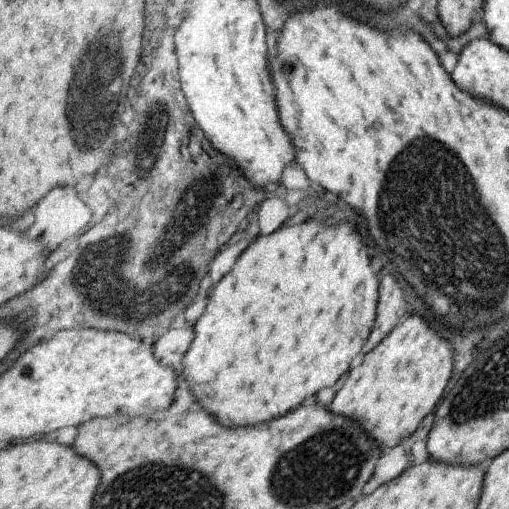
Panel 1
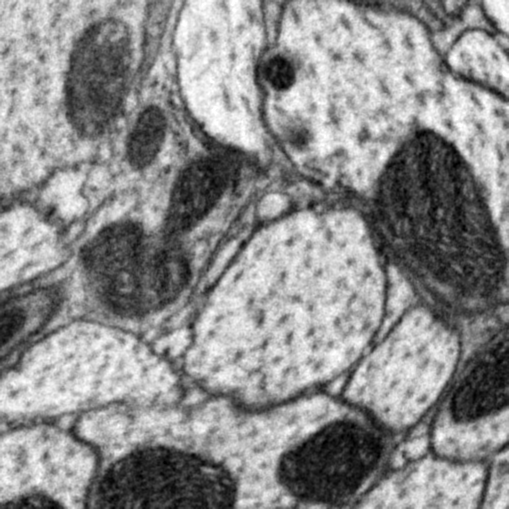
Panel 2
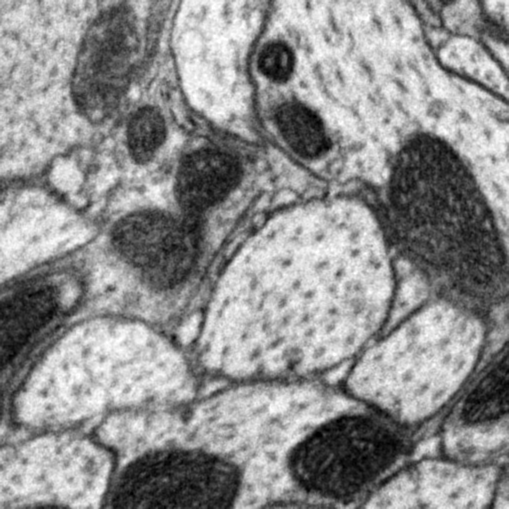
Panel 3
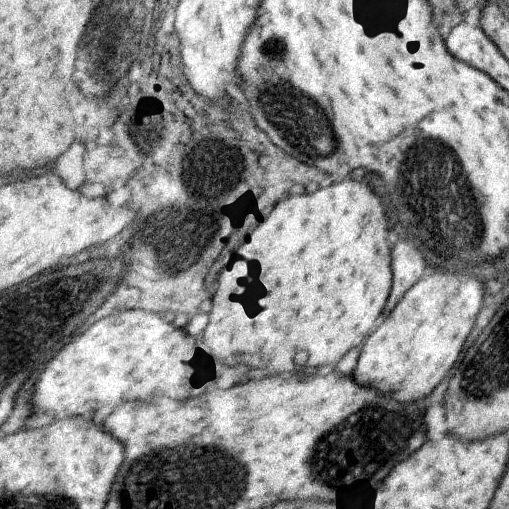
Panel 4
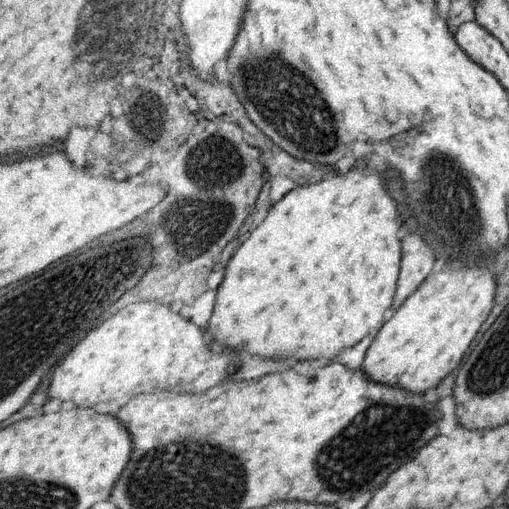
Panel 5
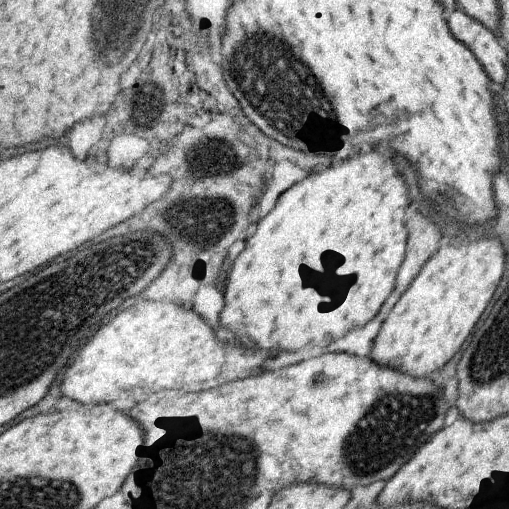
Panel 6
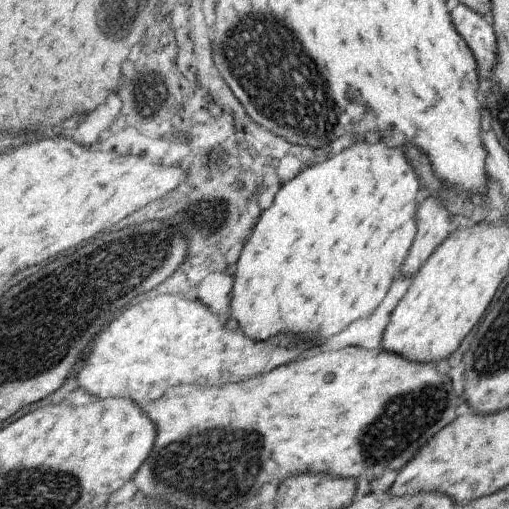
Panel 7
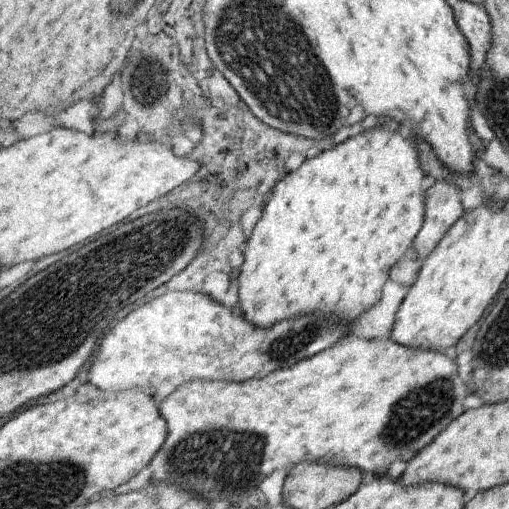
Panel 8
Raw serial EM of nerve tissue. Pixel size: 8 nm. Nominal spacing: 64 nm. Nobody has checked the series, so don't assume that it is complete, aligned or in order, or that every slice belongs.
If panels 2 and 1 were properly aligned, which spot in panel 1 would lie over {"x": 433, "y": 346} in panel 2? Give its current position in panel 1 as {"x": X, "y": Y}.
{"x": 433, "y": 342}

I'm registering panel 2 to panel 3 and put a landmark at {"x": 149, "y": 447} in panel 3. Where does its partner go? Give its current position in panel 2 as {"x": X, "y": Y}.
{"x": 145, "y": 439}

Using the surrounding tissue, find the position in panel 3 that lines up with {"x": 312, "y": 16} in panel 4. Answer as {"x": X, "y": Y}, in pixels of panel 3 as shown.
{"x": 310, "y": 17}

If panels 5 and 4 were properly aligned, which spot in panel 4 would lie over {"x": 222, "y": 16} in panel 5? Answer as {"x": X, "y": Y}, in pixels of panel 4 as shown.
{"x": 220, "y": 15}

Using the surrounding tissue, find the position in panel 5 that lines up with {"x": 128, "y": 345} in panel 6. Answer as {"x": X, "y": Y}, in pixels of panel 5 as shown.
{"x": 128, "y": 342}

